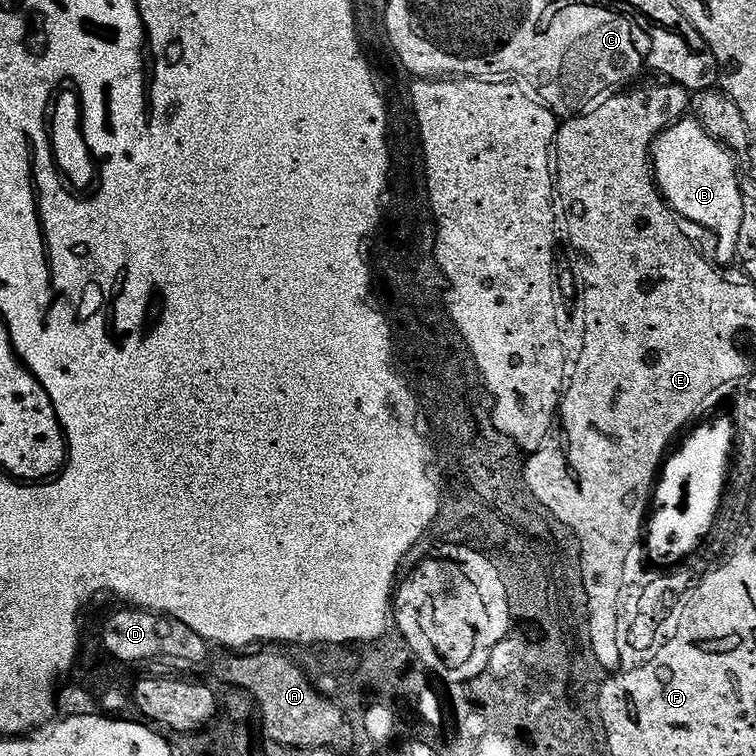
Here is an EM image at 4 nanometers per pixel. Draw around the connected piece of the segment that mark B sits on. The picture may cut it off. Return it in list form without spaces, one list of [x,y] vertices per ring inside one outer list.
[[[681,118],[668,125],[652,141],[652,174],[661,196],[677,217],[685,216],[716,235],[717,265],[725,266],[737,259],[736,243],[742,225],[743,194],[736,176],[733,157],[724,145],[704,132],[695,118]]]

